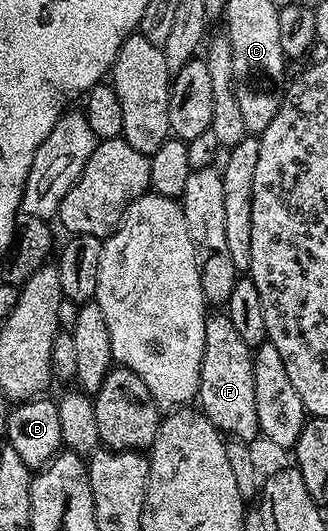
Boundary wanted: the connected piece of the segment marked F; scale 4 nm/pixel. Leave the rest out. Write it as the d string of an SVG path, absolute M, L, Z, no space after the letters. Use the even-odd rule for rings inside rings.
M226 312L216 313L219 314L208 316L205 323L205 351L201 359L197 405L220 433L251 443L254 437L260 436L257 395L253 395L253 349L245 343L245 339L241 339L241 335L237 335Z

